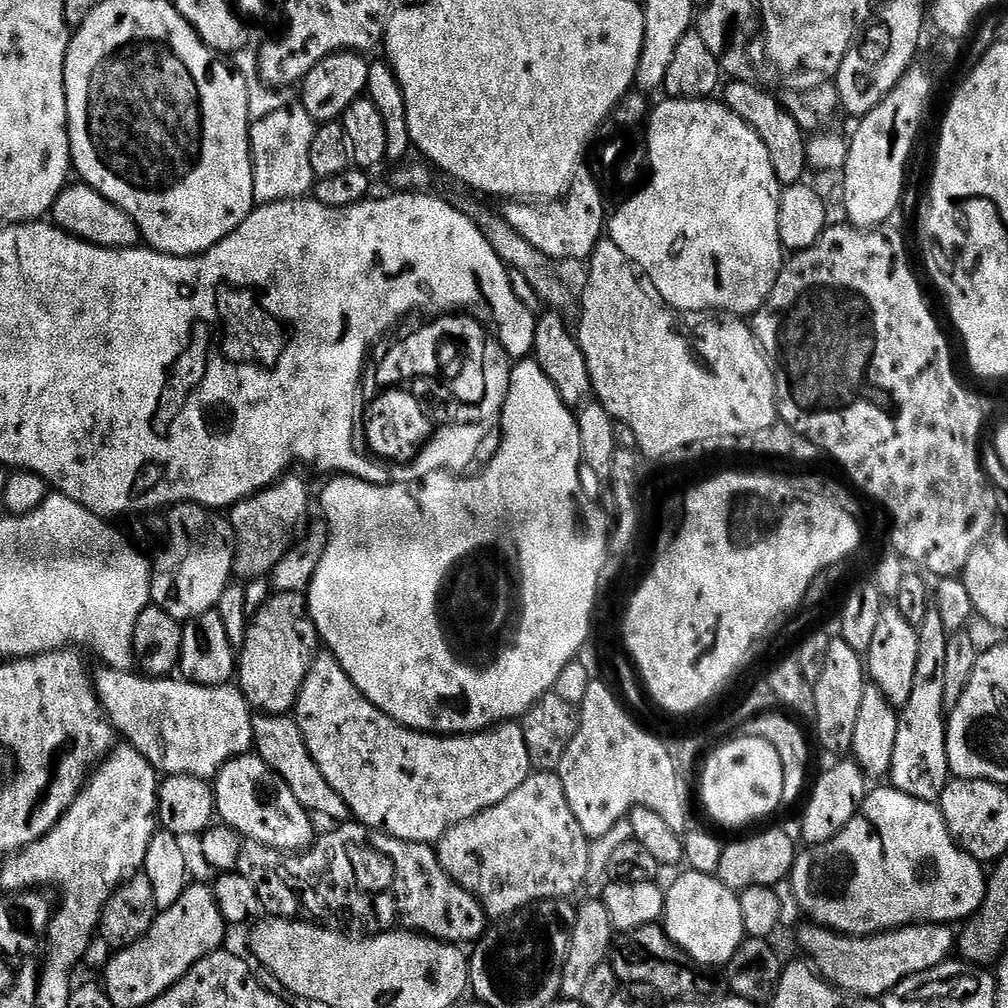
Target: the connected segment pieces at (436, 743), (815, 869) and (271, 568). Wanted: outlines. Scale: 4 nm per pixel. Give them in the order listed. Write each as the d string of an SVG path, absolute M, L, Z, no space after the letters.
M327 650L321 651L312 663L296 700L294 715L314 762L318 762L326 782L337 792L346 808L356 815L353 817L367 828L377 828L411 844L435 845L450 826L474 818L482 810L502 802L502 798L510 798L510 794L514 794L514 790L518 790L534 771L519 723L505 722L485 732L455 736L417 732L415 728L390 718L379 704L371 704L354 686L344 665Z
M893 786L886 788L876 788L867 793L864 797L864 803L861 804L856 812L856 817L849 822L837 836L827 840L825 844L818 844L807 849L808 853L797 855L796 864L792 867L792 875L790 877L790 885L792 884L792 892L796 895L796 900L814 916L817 923L829 926L833 931L841 934L849 934L852 936L871 936L875 933L893 928L903 928L909 924L918 924L921 922L931 922L933 924L948 924L952 920L967 921L969 916L976 913L982 906L984 895L988 889L988 881L986 872L983 872L981 861L969 856L967 852L963 852L960 845L952 839L952 835L948 833L948 827L944 821L944 815L941 814L939 807L935 803L928 803L912 797L908 793L900 792Z
M292 475L281 476L269 488L239 500L230 509L238 564L241 569L244 567L246 571L254 572L250 574L271 574L283 565L284 557L288 555L297 535L296 527L308 512L308 484L302 477Z

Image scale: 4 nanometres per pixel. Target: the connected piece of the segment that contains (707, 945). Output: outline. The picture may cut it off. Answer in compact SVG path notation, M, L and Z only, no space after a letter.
M684 870L664 894L664 932L690 958L705 966L728 965L746 938L740 897L715 876Z

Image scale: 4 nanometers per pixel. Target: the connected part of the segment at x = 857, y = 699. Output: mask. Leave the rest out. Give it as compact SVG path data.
M833 638L830 642L830 654L826 654L822 678L814 681L816 689L814 723L820 731L821 742L832 752L847 753L852 747L854 726L858 723L858 710L862 706L865 683L866 664L861 653L855 652L846 641Z

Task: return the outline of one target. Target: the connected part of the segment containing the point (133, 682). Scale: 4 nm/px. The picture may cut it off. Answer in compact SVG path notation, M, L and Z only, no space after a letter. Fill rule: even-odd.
M100 666L100 669L95 669L94 683L96 686L96 696L100 700L100 705L104 707L104 713L111 721L112 727L116 729L121 737L124 736L129 745L134 747L146 757L151 764L156 768L157 773L164 776L197 776L200 780L211 781L221 768L226 766L226 762L230 762L236 756L243 756L253 751L254 745L252 743L252 717L254 715L253 709L250 707L248 699L245 698L244 693L240 691L239 687L229 686L228 684L220 684L217 688L207 688L201 684L191 683L183 678L153 678L147 674L139 674L136 676L135 671L123 672L107 666Z

